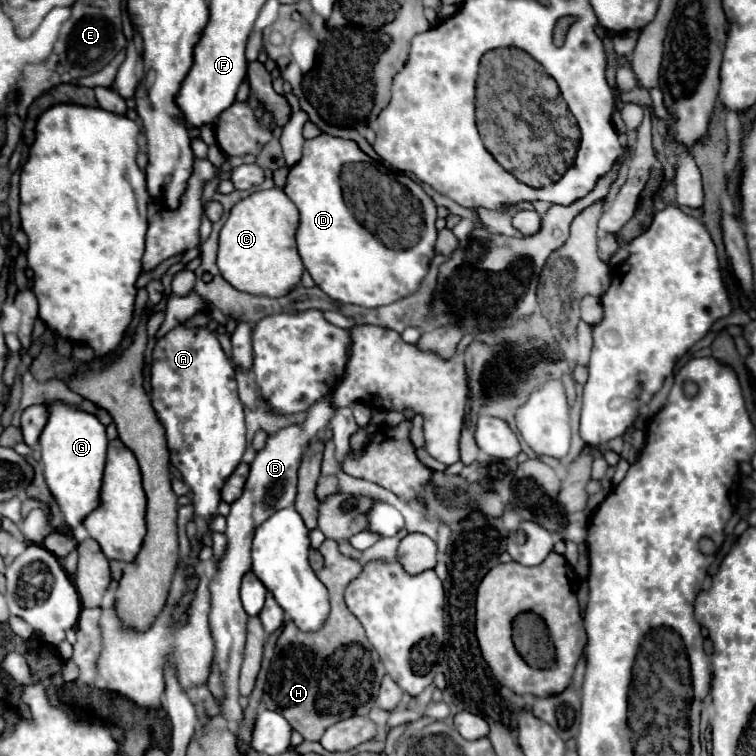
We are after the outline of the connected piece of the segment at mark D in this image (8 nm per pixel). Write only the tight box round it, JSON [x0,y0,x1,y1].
[283,134,437,308]

